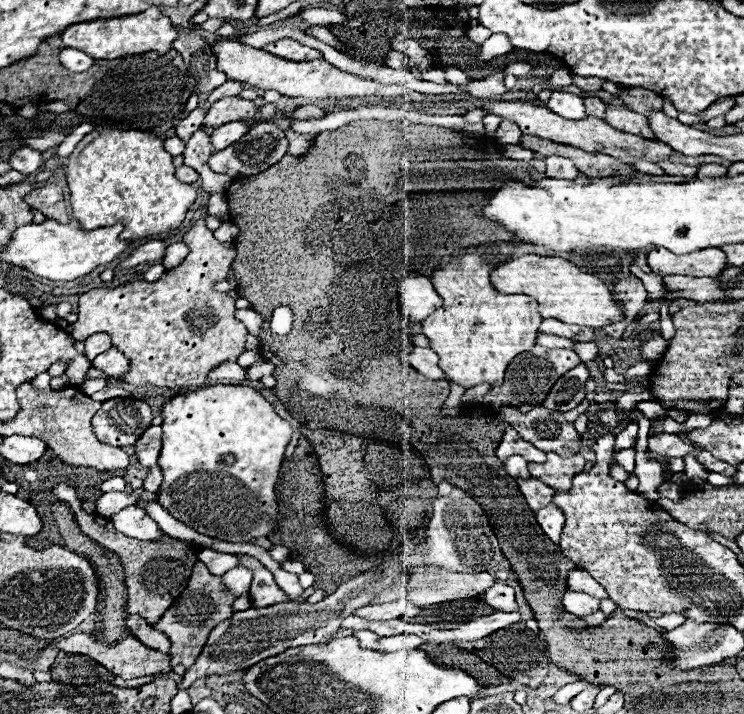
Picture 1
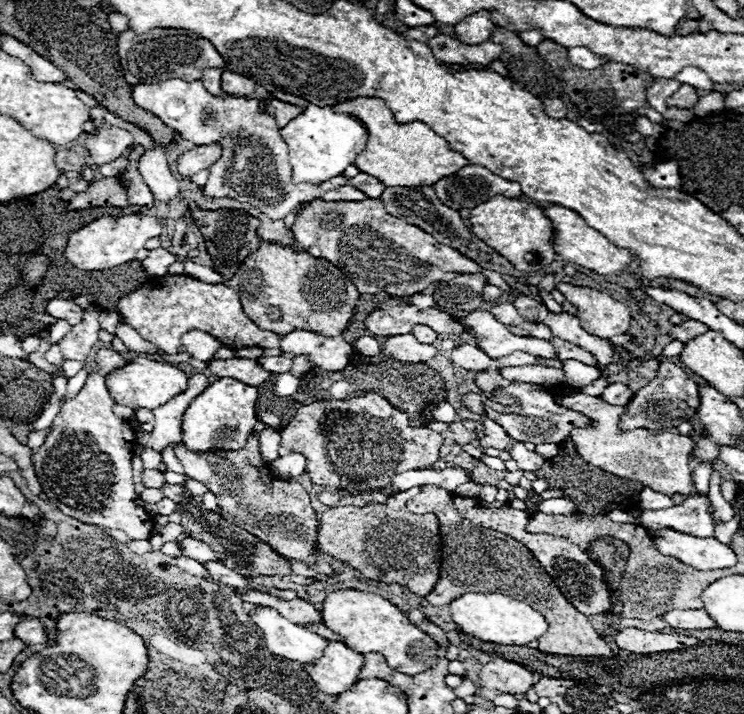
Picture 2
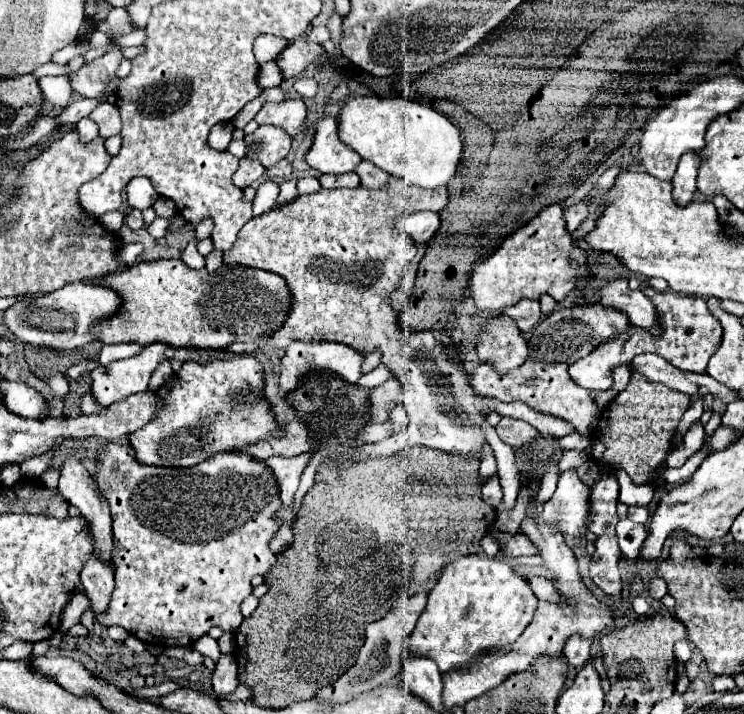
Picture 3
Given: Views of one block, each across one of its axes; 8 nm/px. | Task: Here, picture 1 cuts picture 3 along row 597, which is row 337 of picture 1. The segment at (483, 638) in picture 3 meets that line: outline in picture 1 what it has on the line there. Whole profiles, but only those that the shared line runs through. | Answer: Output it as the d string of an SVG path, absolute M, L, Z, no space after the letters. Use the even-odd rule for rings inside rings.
M464 248L460 256L452 258L446 266L432 272L432 282L436 292L442 296L444 304L438 308L438 312L432 312L424 322L422 330L430 338L430 348L440 356L440 368L446 372L450 382L456 382L464 388L472 388L482 382L490 382L492 386L496 382L504 380L506 366L514 356L520 352L526 352L526 348L532 348L536 344L536 332L542 322L542 316L538 312L538 304L532 296L526 294L502 294L498 292L490 282L490 272L498 268L498 264L486 262L486 256L482 250L476 248Z

